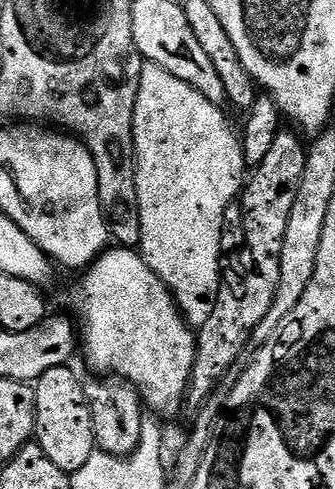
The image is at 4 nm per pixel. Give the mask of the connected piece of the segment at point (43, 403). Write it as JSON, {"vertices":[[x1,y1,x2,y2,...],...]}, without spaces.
{"vertices":[[73,366,53,367,48,369,33,384,34,400,34,433,40,449,61,471,73,473,86,464,88,457,95,453,92,413,85,399,83,380,73,371]]}

